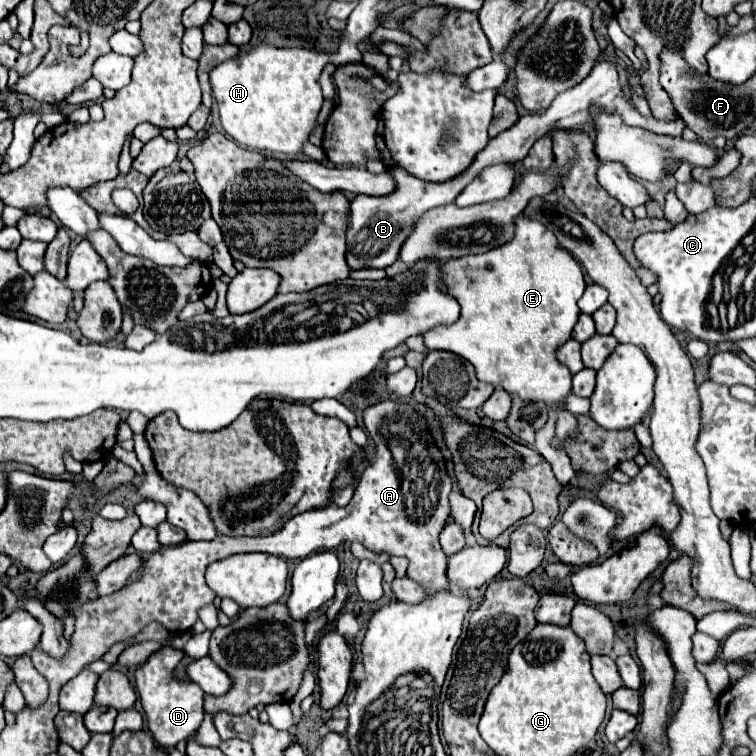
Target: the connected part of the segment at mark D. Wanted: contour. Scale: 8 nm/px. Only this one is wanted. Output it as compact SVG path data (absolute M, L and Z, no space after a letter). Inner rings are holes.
M163 647L155 655L151 655L145 663L141 663L135 669L135 687L141 697L141 705L147 717L147 727L153 735L153 739L165 747L173 749L179 741L189 739L203 721L203 691L193 681L181 681L177 679L175 667L183 659L183 651L173 647Z

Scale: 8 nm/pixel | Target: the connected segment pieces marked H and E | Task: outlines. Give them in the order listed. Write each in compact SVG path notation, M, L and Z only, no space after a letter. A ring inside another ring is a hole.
M357 5L347 19L347 29L341 33L341 47L334 54L326 54L307 47L273 47L273 45L257 45L245 55L237 55L235 59L219 63L209 73L211 91L219 105L221 125L227 135L231 135L239 145L267 151L267 153L299 153L311 131L315 129L317 113L323 105L324 98L319 85L321 75L327 63L333 63L335 67L347 65L347 63L359 63L361 53L357 49L357 41L369 37L377 27L377 15L365 5Z
M519 215L519 219L513 221L515 223L515 235L511 241L503 243L501 247L493 247L485 253L479 253L479 255L465 255L465 257L457 257L457 259L449 259L445 261L445 265L441 267L441 277L445 279L447 283L447 291L449 295L453 295L457 299L457 303L461 305L461 315L455 323L451 325L437 325L433 329L429 329L427 333L423 333L423 339L425 339L425 345L429 351L451 351L459 357L463 357L465 361L469 361L473 367L475 367L475 375L479 381L485 381L485 383L491 383L495 387L503 387L507 393L511 395L519 395L521 399L541 399L545 401L549 407L555 405L555 403L561 403L559 399L563 399L565 395L571 393L571 373L565 365L561 365L555 357L555 349L567 341L571 337L571 331L579 319L579 307L577 307L577 301L579 297L583 295L585 291L585 277L583 277L583 271L581 271L581 265L565 251L559 247L557 239L553 237L553 233L549 229L545 229L539 221L533 221L533 219L525 219Z

